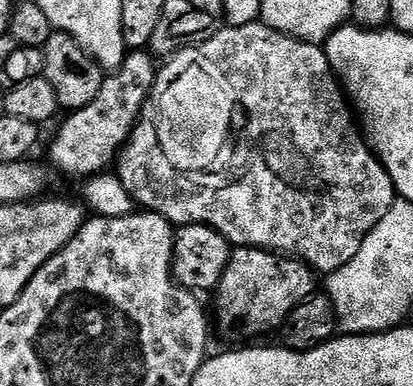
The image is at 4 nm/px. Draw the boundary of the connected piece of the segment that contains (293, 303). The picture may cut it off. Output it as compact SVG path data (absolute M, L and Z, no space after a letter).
M236 247L214 292L216 315L222 322L237 323L248 331L275 332L296 306L317 290L315 278L312 268L302 259L267 251L265 247Z

